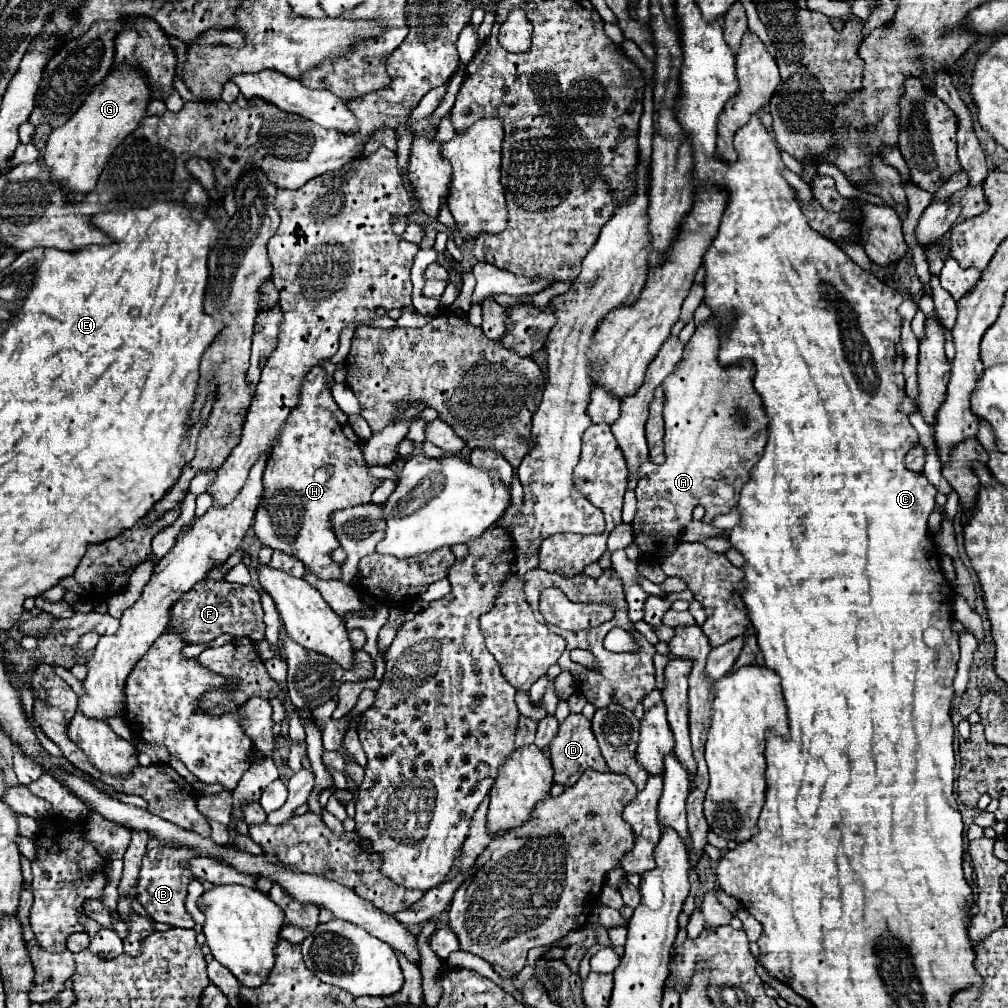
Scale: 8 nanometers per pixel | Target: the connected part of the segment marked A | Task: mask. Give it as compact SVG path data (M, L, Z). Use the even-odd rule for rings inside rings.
M709 317L707 321L699 323L693 337L689 339L689 343L685 345L685 351L683 351L683 357L679 361L679 365L673 369L673 373L669 373L663 381L663 391L665 391L665 407L663 407L663 417L665 417L665 455L667 455L667 461L663 465L655 465L651 461L647 461L645 465L641 465L641 479L637 483L637 489L635 489L635 495L637 498L637 511L635 513L635 519L633 519L633 543L639 547L639 553L641 553L641 559L645 561L655 561L655 563L661 563L661 559L669 557L677 545L681 543L681 531L693 521L693 509L697 505L703 505L705 507L705 517L703 517L703 523L711 523L717 515L723 515L723 513L729 513L737 501L739 501L740 491L743 485L748 481L751 467L759 461L759 457L763 455L763 449L765 449L765 443L767 443L767 417L763 413L763 403L759 401L759 395L755 393L753 389L753 378L755 377L755 369L735 369L737 365L731 365L731 369L721 369L719 365L719 329L715 329L715 317ZM735 409L743 409L743 413L747 413L747 425L739 425L737 423L737 417L735 417ZM725 483L731 483L735 489L724 489Z

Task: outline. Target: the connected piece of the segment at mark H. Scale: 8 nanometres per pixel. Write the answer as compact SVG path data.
M321 365L313 367L301 389L301 405L289 415L279 445L267 459L263 499L253 525L255 537L263 547L303 561L305 569L319 579L341 579L339 565L331 559L331 553L339 547L331 513L371 501L381 479L373 477L367 467L363 441L333 401L325 369Z

